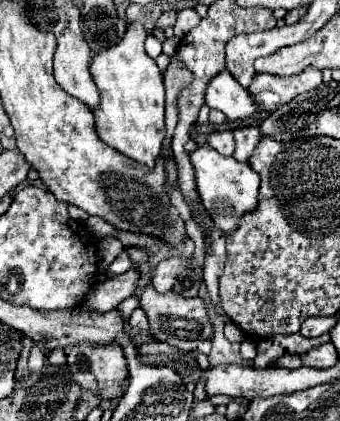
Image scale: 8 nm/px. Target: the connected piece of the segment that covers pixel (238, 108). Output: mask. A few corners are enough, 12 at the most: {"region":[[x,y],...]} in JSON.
{"region":[[228,70],[216,74],[204,96],[228,120],[248,118],[256,102]]}

